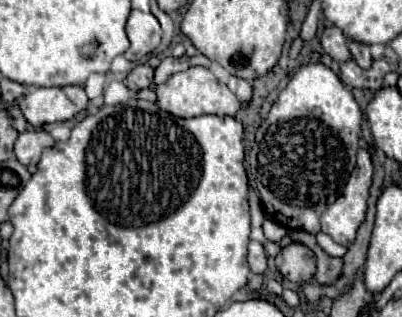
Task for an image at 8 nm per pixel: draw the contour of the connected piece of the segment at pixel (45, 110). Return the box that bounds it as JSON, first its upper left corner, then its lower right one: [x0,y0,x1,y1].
[19,86,89,128]

